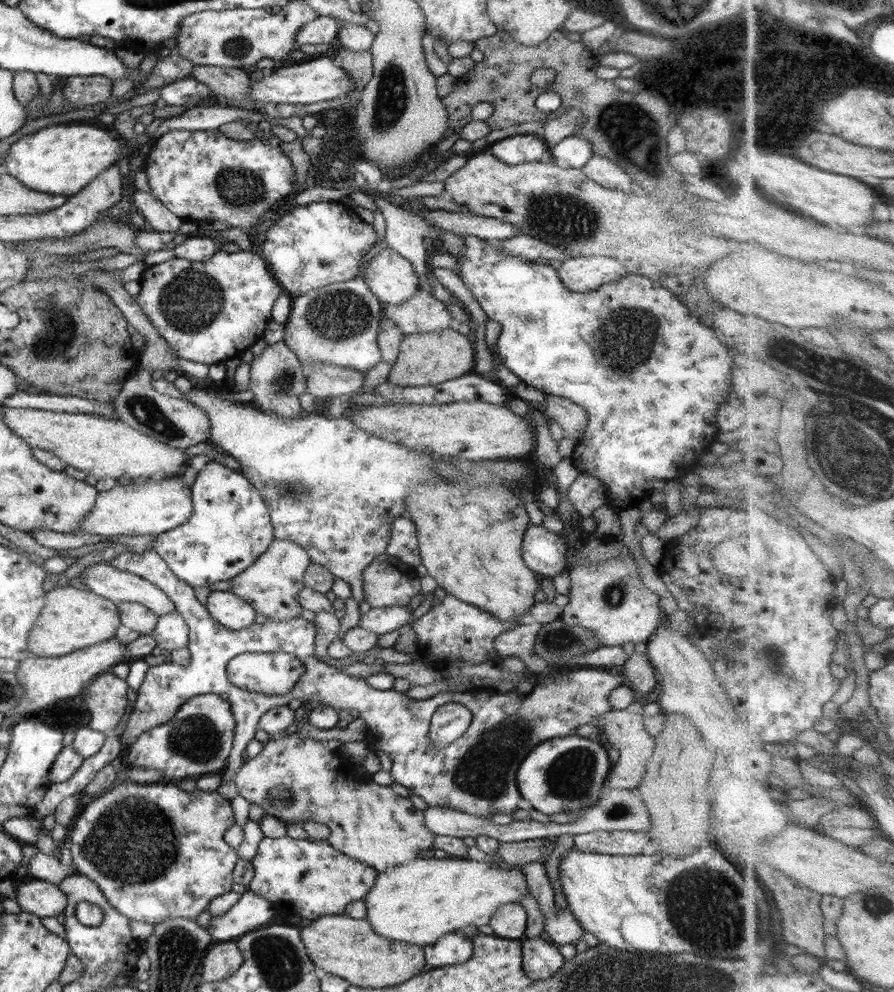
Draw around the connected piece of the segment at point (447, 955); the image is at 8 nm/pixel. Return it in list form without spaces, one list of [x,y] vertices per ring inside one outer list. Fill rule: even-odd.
[[[447,935],[444,940],[423,947],[426,964],[431,967],[442,968],[462,964],[472,958],[474,944],[470,936]]]

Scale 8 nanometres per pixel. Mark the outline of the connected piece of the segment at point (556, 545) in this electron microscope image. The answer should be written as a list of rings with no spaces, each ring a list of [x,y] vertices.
[[[531,523],[523,536],[522,556],[536,574],[554,577],[567,570],[568,548],[561,535]]]

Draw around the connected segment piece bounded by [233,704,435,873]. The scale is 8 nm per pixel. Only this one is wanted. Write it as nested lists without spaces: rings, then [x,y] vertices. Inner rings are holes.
[[[288,704],[284,706],[278,706],[278,708],[271,708],[260,716],[258,722],[259,729],[265,730],[269,735],[269,740],[264,744],[260,753],[254,758],[247,758],[245,763],[238,769],[236,776],[233,778],[238,789],[238,794],[243,796],[251,802],[260,806],[264,809],[266,815],[270,815],[276,818],[279,818],[281,821],[284,821],[287,824],[303,824],[304,822],[319,822],[320,824],[325,824],[329,828],[329,837],[325,840],[330,846],[334,847],[335,850],[340,851],[346,856],[353,857],[354,860],[358,862],[363,862],[368,866],[371,866],[378,873],[384,872],[388,867],[398,866],[401,864],[409,863],[411,860],[414,860],[421,856],[421,852],[424,850],[429,850],[433,848],[435,841],[435,834],[424,824],[423,811],[419,810],[414,806],[409,797],[404,797],[398,795],[390,786],[381,786],[375,782],[369,781],[368,778],[365,778],[361,775],[359,770],[356,768],[352,761],[349,761],[342,754],[337,754],[334,751],[328,750],[326,744],[321,744],[314,739],[303,739],[299,737],[296,733],[292,737],[286,735],[286,729],[294,724],[295,711],[292,710]]]

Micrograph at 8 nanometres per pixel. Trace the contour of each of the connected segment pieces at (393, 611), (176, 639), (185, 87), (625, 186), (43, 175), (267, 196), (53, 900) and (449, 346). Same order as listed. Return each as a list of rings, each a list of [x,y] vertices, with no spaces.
[[[415,604],[371,608],[360,616],[358,626],[378,635],[394,632],[410,620]]]
[[[174,611],[159,617],[152,635],[158,647],[168,653],[188,644],[189,628],[182,616]]]
[[[188,75],[182,80],[167,84],[159,88],[159,98],[166,102],[167,106],[186,106],[188,102],[198,105],[200,100],[208,98],[211,90],[194,77]]]
[[[594,155],[581,170],[590,180],[606,188],[634,193],[636,195],[645,194],[640,193],[643,190],[640,189],[638,191],[638,188],[635,188],[632,179],[623,168],[620,168],[615,162],[612,164],[610,160],[603,156]]]
[[[51,125],[20,137],[12,143],[2,170],[30,190],[51,195],[80,192],[95,176],[117,164],[118,151],[124,144],[108,131],[91,125]]]
[[[171,130],[160,138],[153,139],[151,150],[144,161],[151,195],[156,197],[166,208],[184,221],[224,220],[234,228],[250,230],[260,225],[272,206],[279,206],[285,199],[297,193],[295,168],[290,158],[280,147],[278,137],[268,142],[259,137],[247,141],[234,140],[224,136],[219,130]]]
[[[27,880],[15,888],[15,893],[21,910],[41,919],[57,917],[67,907],[67,896],[62,889],[42,880]]]
[[[454,326],[426,334],[404,335],[387,380],[398,386],[426,387],[458,378],[472,372],[476,349],[475,344]]]

